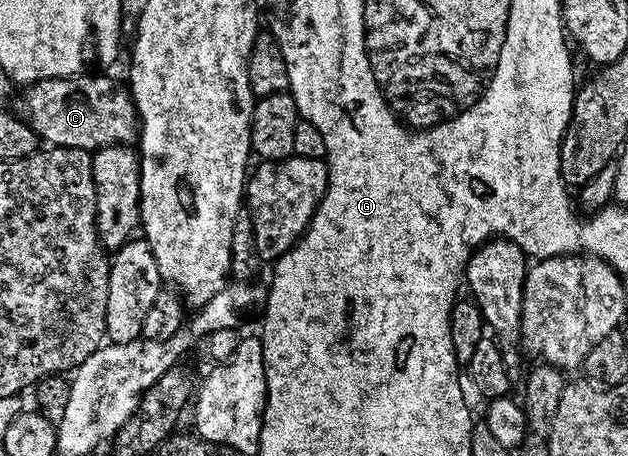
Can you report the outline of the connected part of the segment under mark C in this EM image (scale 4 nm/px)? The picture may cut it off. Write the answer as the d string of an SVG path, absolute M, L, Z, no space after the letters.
M83 73L69 75L63 79L41 79L39 83L31 83L22 95L21 118L38 135L43 144L50 147L75 147L91 153L99 147L107 147L113 143L133 144L140 135L138 110L134 108L134 98L129 90L122 87L106 73Z

